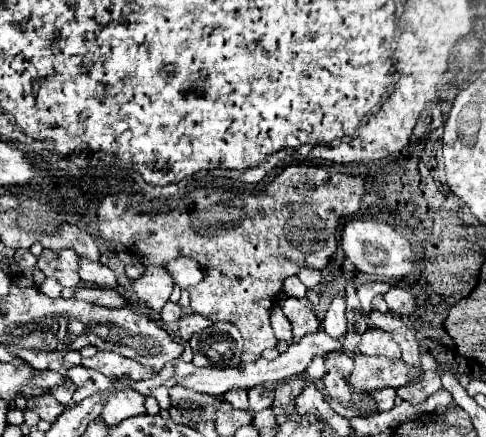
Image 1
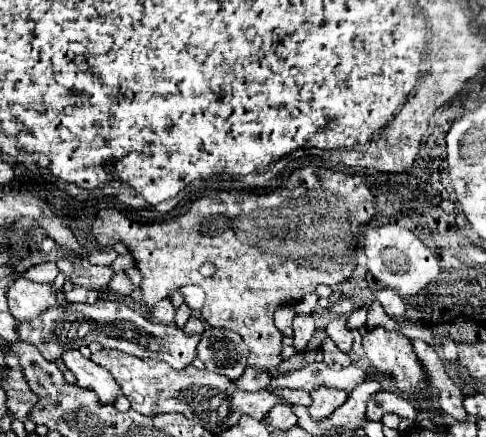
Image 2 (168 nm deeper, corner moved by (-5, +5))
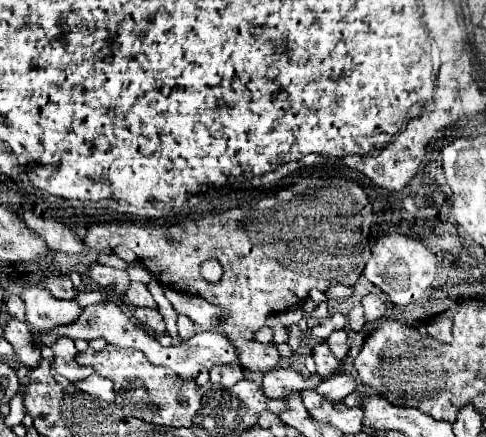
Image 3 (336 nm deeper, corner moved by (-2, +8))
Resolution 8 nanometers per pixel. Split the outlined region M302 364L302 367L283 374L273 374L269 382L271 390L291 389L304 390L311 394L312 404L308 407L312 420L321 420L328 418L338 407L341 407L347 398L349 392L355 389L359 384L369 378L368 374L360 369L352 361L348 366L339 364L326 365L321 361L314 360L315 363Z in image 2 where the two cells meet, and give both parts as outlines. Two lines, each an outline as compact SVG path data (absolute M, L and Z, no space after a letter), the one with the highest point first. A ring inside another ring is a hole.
M321 361L302 364L302 367L283 374L273 374L269 382L271 390L304 390L309 394L322 387L350 392L369 378L368 374L352 361L348 366L326 365Z
M325 387L313 391L310 394L312 404L308 407L308 410L312 420L328 418L331 413L334 413L349 398L348 391Z

